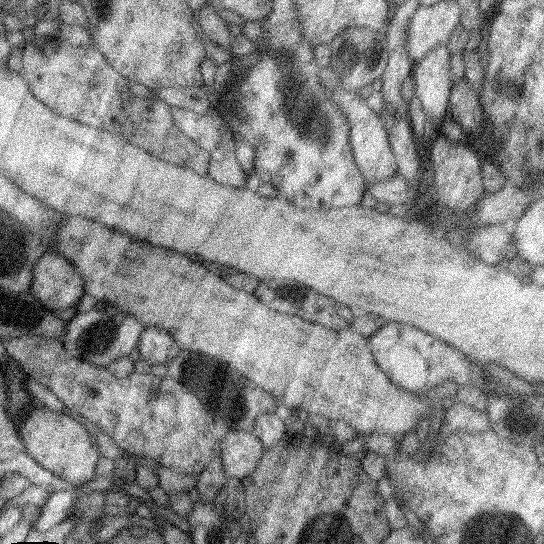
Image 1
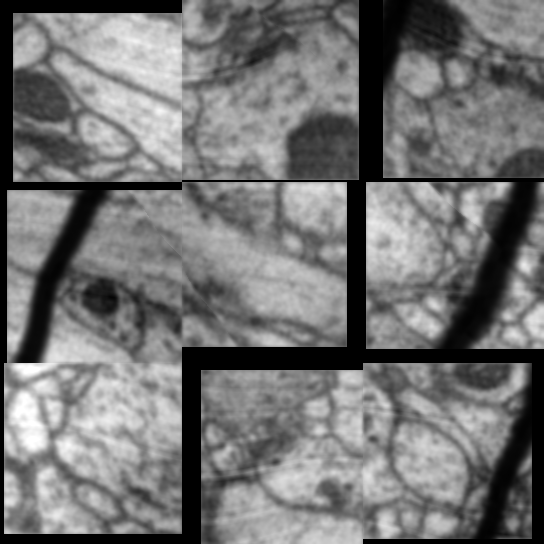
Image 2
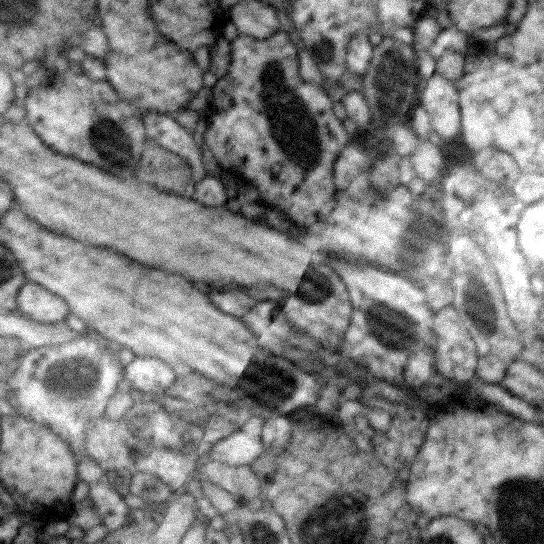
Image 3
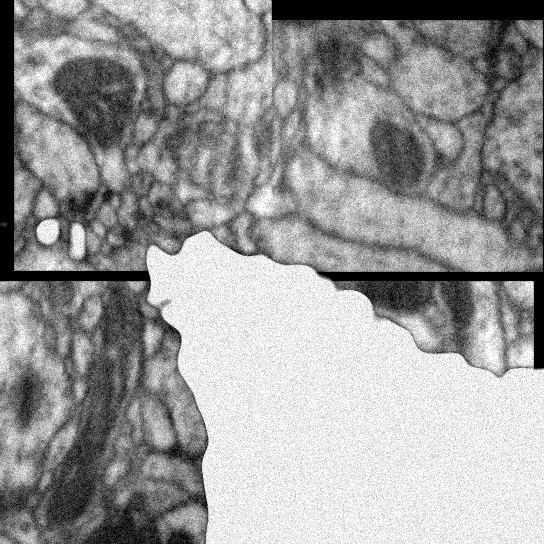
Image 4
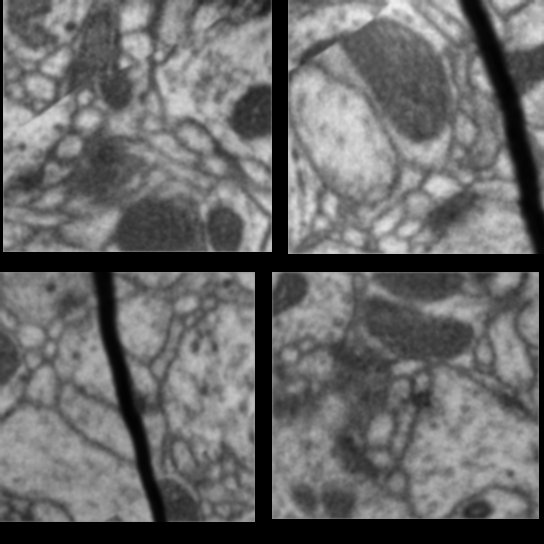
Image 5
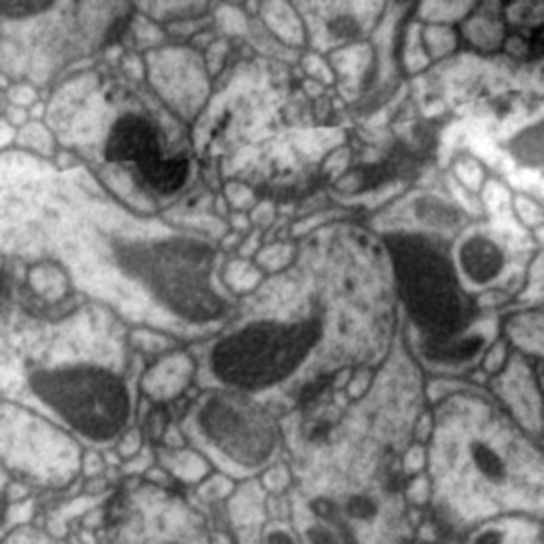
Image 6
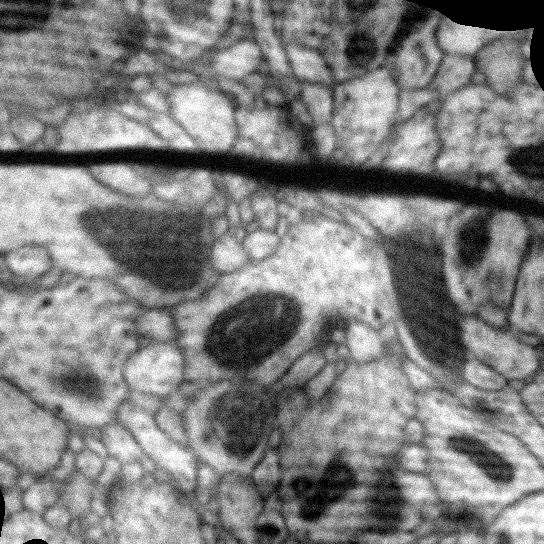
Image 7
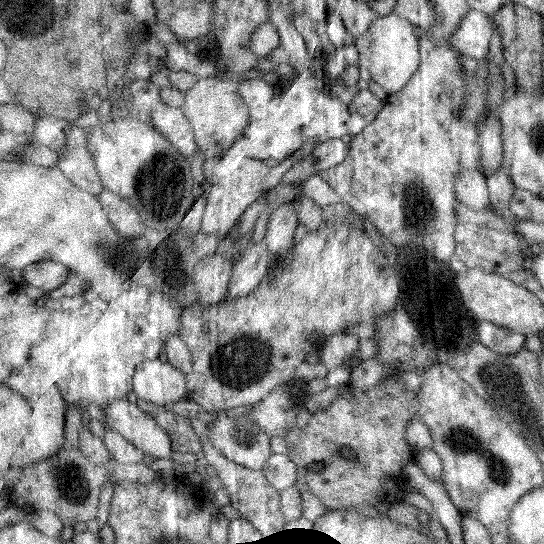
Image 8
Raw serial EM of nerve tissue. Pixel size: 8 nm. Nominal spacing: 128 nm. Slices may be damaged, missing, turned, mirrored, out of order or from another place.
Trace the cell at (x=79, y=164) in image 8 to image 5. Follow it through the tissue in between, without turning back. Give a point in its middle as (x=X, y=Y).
(x=44, y=388)

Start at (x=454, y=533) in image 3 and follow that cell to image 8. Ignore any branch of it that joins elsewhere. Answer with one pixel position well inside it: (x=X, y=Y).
(x=533, y=523)

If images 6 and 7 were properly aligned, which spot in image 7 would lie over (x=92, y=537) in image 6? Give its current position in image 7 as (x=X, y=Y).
(x=93, y=526)

